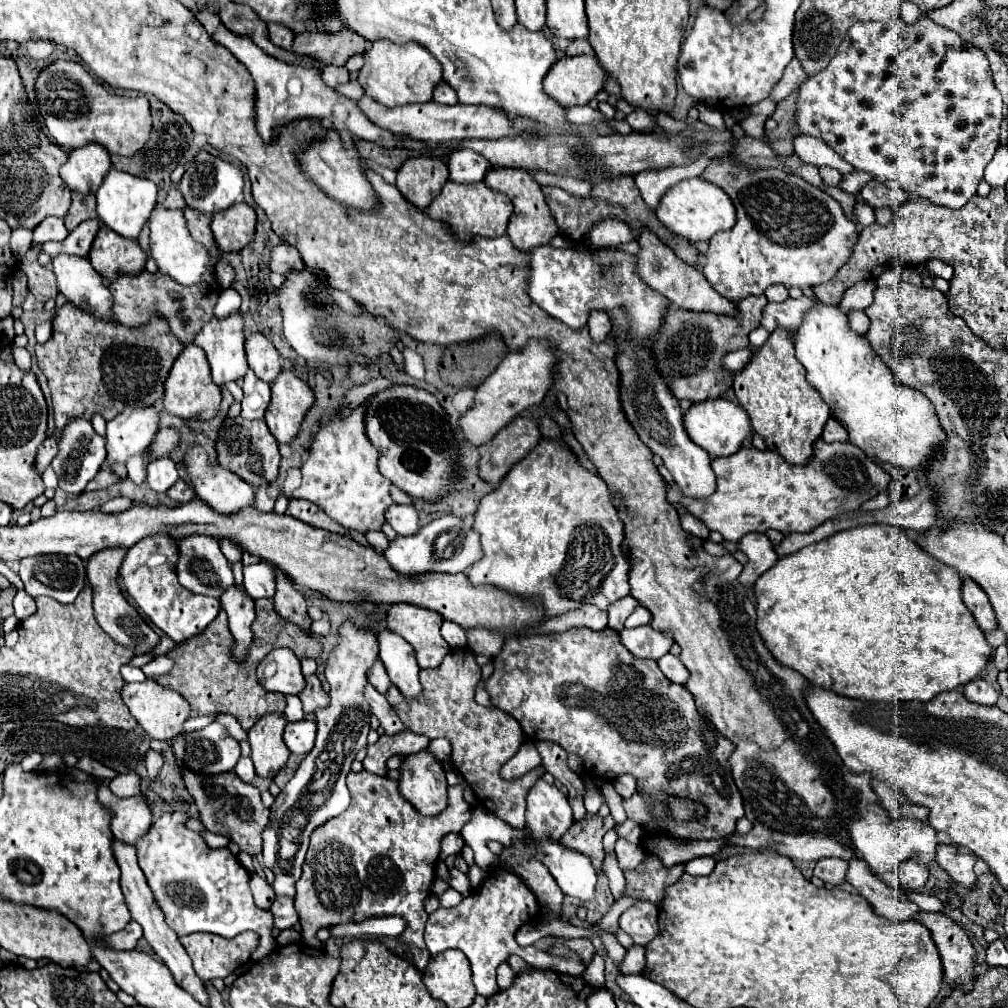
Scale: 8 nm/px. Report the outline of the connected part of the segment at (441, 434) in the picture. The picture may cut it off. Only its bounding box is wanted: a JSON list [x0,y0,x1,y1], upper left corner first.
[366,386,458,500]

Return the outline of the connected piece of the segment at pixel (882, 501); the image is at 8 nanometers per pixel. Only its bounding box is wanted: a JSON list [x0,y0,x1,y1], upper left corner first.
[862,494,890,510]

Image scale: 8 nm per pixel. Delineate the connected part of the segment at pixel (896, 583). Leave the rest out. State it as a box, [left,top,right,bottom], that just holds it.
[754,524,992,702]

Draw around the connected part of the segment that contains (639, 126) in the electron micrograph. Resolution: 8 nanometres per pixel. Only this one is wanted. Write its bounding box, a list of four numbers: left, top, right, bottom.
[626,110,654,130]

